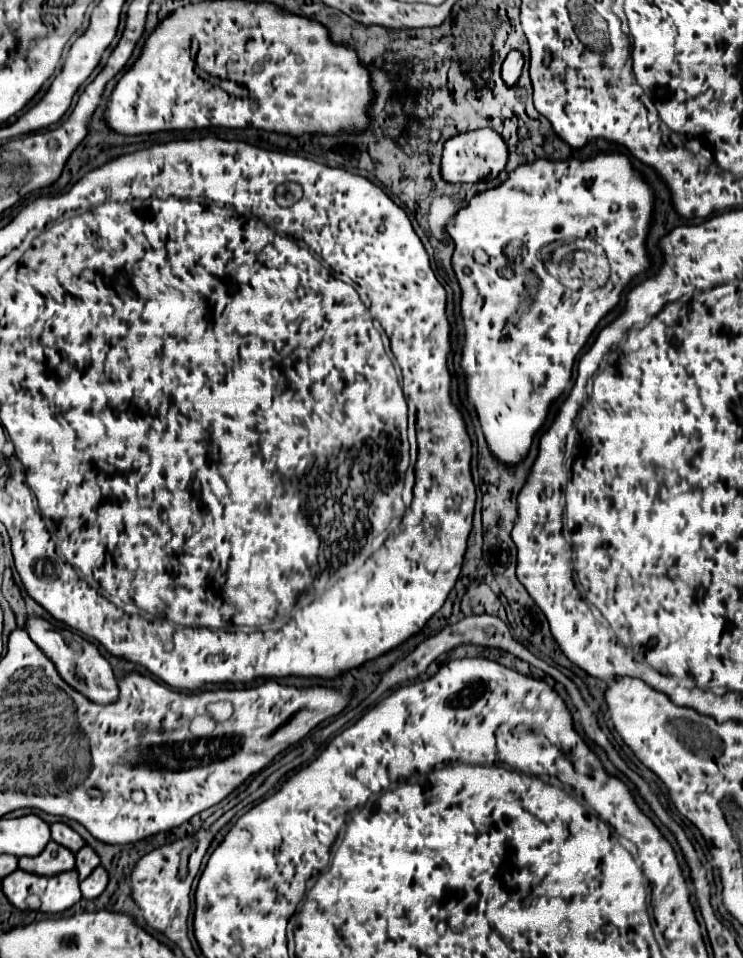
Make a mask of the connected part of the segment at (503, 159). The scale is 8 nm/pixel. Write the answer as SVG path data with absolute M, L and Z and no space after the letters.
M481 128L465 134L457 134L451 140L445 142L443 160L441 160L441 172L447 182L481 182L481 180L493 180L497 178L509 162L509 150L503 142L501 134L497 134L491 128Z

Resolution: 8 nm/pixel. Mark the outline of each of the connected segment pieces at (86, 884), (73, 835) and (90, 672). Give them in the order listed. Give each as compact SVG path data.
M97 866L83 882L81 882L81 894L83 898L91 900L91 898L97 898L105 886L107 886L107 870L103 870L103 866Z
M53 822L51 824L51 838L59 842L61 846L67 846L71 852L79 852L85 846L85 840L67 824L63 822Z
M29 618L27 620L27 632L31 640L45 652L45 656L55 664L59 676L73 688L79 690L87 700L95 704L111 704L119 698L119 686L113 676L113 670L109 662L99 654L97 646L89 646L87 640L83 640L79 634L69 632L65 628L57 628L49 624L43 618Z

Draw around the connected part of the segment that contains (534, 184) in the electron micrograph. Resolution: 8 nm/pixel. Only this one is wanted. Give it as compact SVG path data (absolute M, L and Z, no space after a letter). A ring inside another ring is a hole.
M599 154L591 160L535 160L533 164L519 166L499 188L477 194L467 208L457 212L455 224L449 226L449 236L455 242L453 270L463 290L463 370L467 376L467 394L477 408L491 452L503 464L515 466L527 456L533 436L547 418L551 402L565 392L571 380L575 356L589 340L599 320L619 304L619 296L629 280L647 270L649 258L645 252L645 238L653 216L653 202L651 188L641 174L633 170L627 156ZM591 228L595 228L597 244L603 246L607 254L611 276L607 284L595 292L569 290L545 270L539 252L549 242L561 238L586 238ZM527 282L535 292L531 302L527 302L525 296Z

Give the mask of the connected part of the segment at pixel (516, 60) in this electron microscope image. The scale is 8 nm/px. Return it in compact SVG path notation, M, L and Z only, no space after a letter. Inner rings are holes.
M511 50L511 52L507 54L507 58L505 58L505 62L503 62L503 70L501 70L505 84L513 86L513 84L519 80L521 70L523 70L523 64L525 64L525 58L523 58L521 50Z

